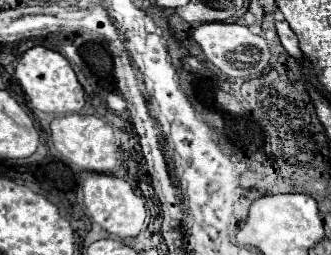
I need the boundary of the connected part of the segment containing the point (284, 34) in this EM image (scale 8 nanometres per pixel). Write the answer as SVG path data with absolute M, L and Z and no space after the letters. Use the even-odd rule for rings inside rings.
M277 21L277 33L279 33L279 39L281 39L281 45L287 49L287 53L291 57L295 57L297 61L303 59L301 51L299 51L299 41L295 37L295 33L291 31L291 27L285 23L285 21Z

